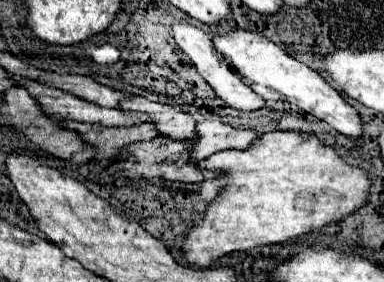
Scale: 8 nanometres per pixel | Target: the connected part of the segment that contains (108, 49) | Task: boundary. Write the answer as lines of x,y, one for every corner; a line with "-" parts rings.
108,43
96,47
94,53
92,53
92,61
98,63
98,65
110,65
110,63
116,63
118,57
120,57
118,49
112,47
112,45
108,45

